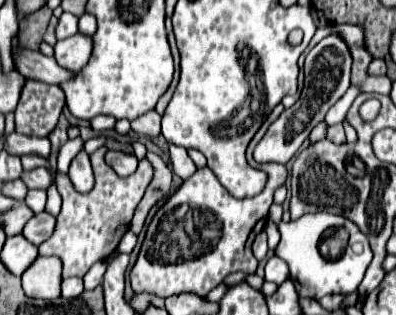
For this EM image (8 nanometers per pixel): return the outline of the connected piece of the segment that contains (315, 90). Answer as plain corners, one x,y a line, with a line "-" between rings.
328,36
324,40
320,40
306,56
304,62
304,88
302,88
302,98
292,106
286,108
278,120
268,128
268,132
264,134
264,138
256,144
254,148
254,160
258,164
268,164
268,162
276,162
276,164
286,164
304,144
304,140
308,138
308,134
312,132
312,128
324,120
328,108
338,102
344,92
350,86
350,66
352,66
352,56
348,46
338,38
338,36

